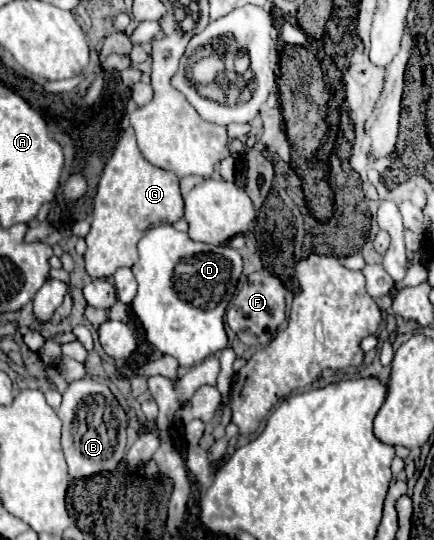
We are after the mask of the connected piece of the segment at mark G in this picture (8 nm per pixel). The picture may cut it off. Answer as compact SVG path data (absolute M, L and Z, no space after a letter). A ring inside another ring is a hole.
M126 129L120 137L118 147L108 159L96 199L90 233L86 235L86 271L92 279L108 279L120 267L132 267L138 259L136 245L142 239L144 231L162 223L176 223L184 217L184 201L178 189L178 177L172 171L164 171L148 163L138 145L132 129Z

